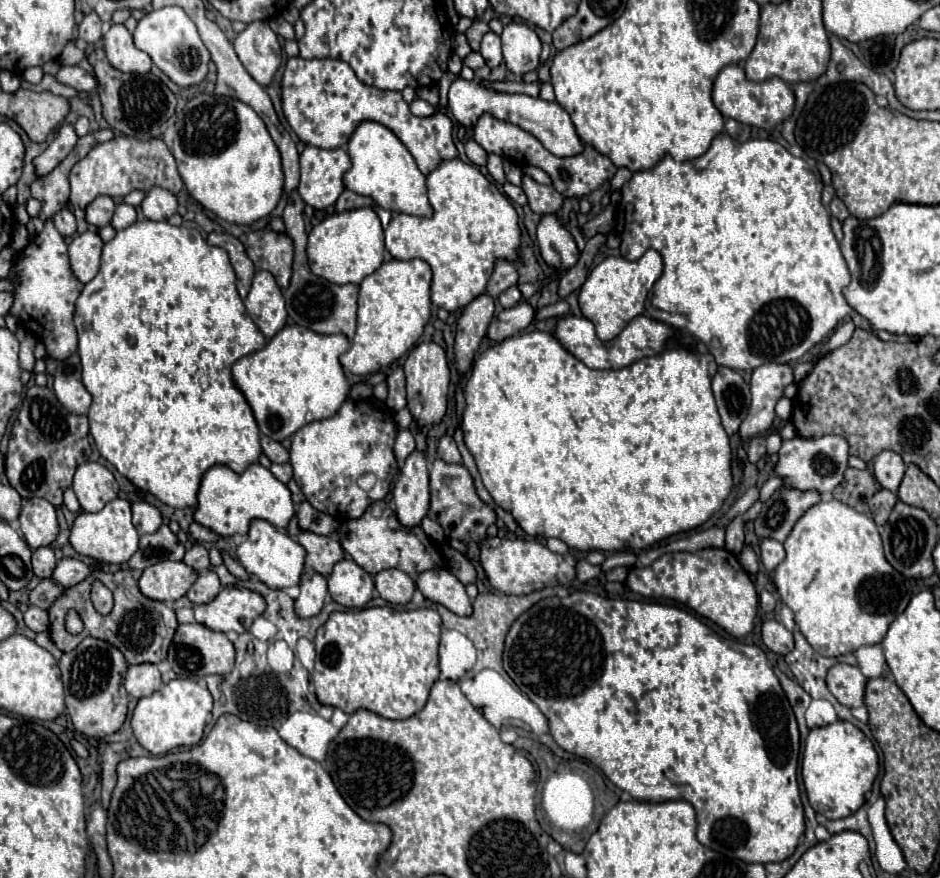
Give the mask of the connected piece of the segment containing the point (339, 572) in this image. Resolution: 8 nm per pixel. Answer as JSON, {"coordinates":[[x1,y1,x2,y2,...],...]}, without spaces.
{"coordinates":[[345,557,327,579,333,601,345,607,363,607,373,595,373,577,363,571,353,559]]}

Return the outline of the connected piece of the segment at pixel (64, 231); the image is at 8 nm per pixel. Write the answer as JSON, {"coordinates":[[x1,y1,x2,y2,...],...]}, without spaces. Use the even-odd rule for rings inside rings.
{"coordinates":[[65,207,61,209,55,217,53,217,53,223,55,223,55,229,61,233,61,235,75,235,75,215]]}

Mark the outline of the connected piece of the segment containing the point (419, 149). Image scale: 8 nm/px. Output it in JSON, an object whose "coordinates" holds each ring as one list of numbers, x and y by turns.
{"coordinates":[[291,57,285,65,281,79,283,113,295,135,313,147,337,149,341,147,361,121,377,121,391,129,401,143,415,157,423,175,433,171,441,161,455,159,457,149,453,143,453,125,447,115,437,111,433,117,421,119,409,111,397,91,383,91,361,83,355,71,339,59,303,59]]}

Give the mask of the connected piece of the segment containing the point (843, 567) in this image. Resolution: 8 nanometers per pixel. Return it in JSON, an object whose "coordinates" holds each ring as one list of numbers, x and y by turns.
{"coordinates":[[839,499,809,507,789,533,785,551,787,557,775,569,773,583,781,601,795,613,803,637,825,657,881,643,889,625,911,601,909,591,907,599,897,591,903,575,887,563,873,519]]}

